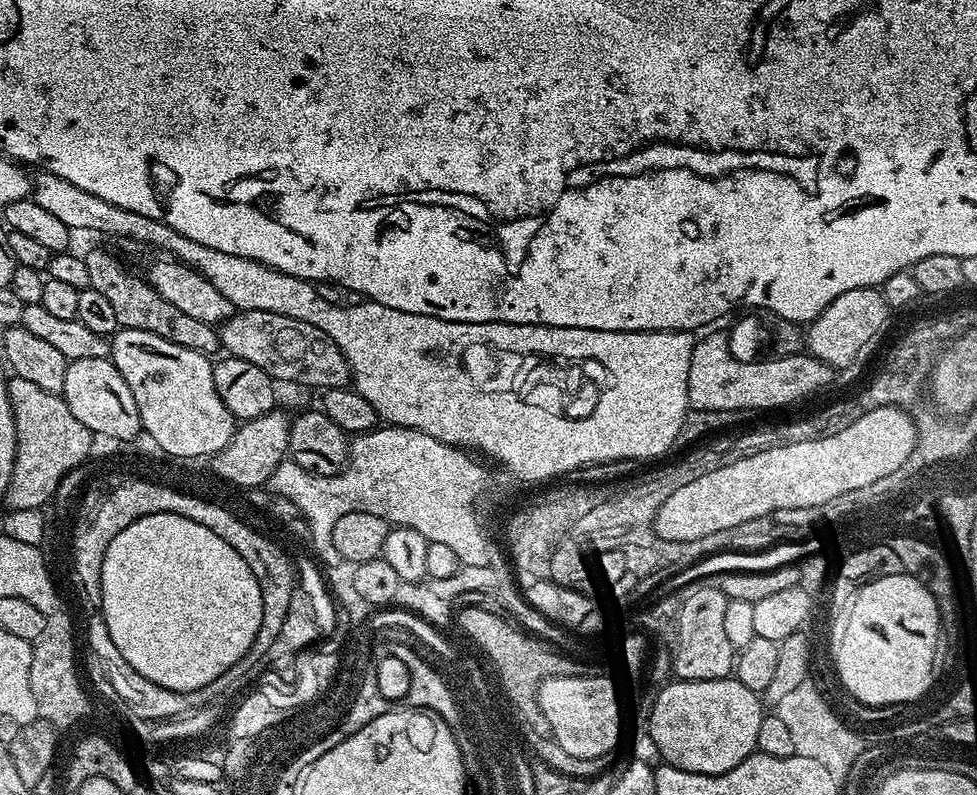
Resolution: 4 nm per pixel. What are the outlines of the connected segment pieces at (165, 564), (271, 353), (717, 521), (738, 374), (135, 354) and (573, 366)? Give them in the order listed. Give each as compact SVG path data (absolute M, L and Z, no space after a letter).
M179 511L174 514L150 514L138 518L138 522L126 526L126 530L122 530L122 534L118 534L118 538L114 538L108 544L104 555L104 594L112 634L128 660L131 660L136 668L147 673L152 680L158 680L158 686L166 686L166 690L193 692L214 682L216 678L230 670L230 666L243 661L262 626L262 590L258 584L258 578L254 578L250 566L242 562L242 556L238 554L238 550L228 546L216 539L214 530L206 530L206 526L198 526L198 522L190 522L190 518L182 518Z
M235 311L219 325L220 345L227 355L253 362L273 381L290 381L312 390L347 387L351 372L344 355L328 335L308 322L269 311Z
M874 407L869 412L862 412L856 419L850 422L850 426L846 426L846 430L838 430L838 434L830 434L830 438L818 438L810 442L798 442L790 446L778 446L774 450L762 450L760 454L754 454L750 458L739 458L736 462L730 462L729 465L721 466L718 470L713 470L710 474L705 474L700 478L689 482L686 486L681 486L674 494L670 494L668 498L661 504L661 508L656 512L654 517L654 525L656 524L656 532L661 536L661 541L690 542L692 539L704 538L708 534L718 534L718 530L730 530L730 526L738 526L742 522L750 522L759 516L767 516L770 508L781 508L782 506L799 506L806 504L817 504L822 507L825 501L838 498L847 491L856 491L862 486L868 486L872 482L877 482L878 478L883 478L886 474L891 474L898 467L906 462L914 450L916 444L916 423L912 416L909 415L903 407Z
M694 350L696 364L690 364L688 406L696 412L734 411L747 413L747 408L784 408L831 382L834 369L811 354L759 358L750 364L704 364L704 356Z
M120 328L110 340L110 359L118 374L126 378L130 394L134 394L141 429L156 436L156 440L160 440L160 444L170 452L210 452L224 444L229 432L236 431L237 421L230 410L226 410L222 398L218 398L218 390L214 390L213 361L205 353L197 352L195 348L183 348L181 344L146 330Z
M516 352L516 404L536 408L536 412L540 412L536 420L544 420L544 416L548 416L548 424L552 424L552 420L564 420L564 424L584 424L584 418L592 420L592 416L596 416L600 393L605 392L609 385L606 366L598 362L597 356L564 356L564 352L546 354L552 356L552 372L536 372L536 366L542 364L542 352Z

